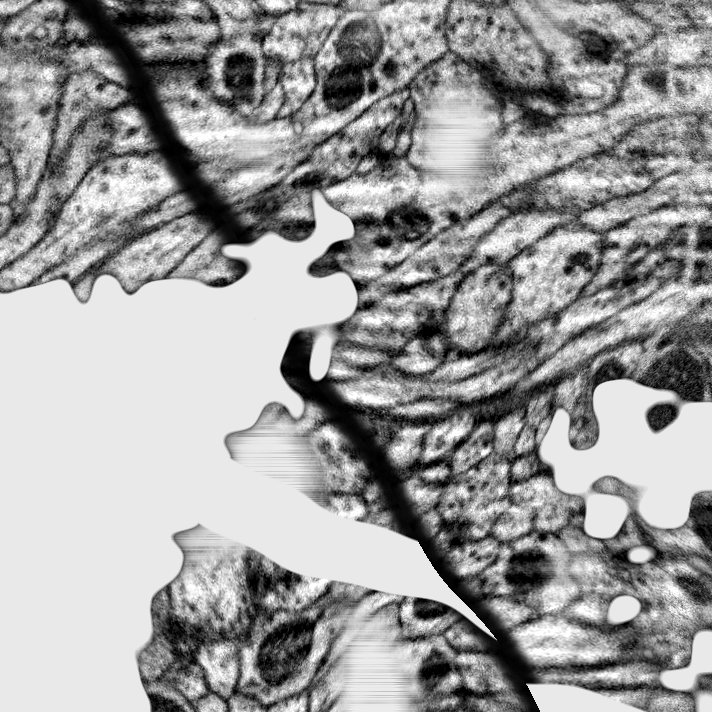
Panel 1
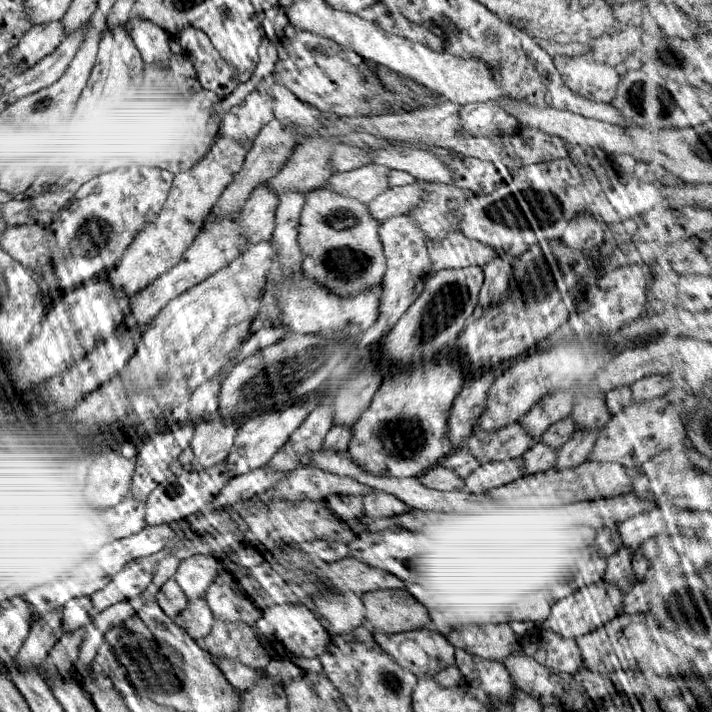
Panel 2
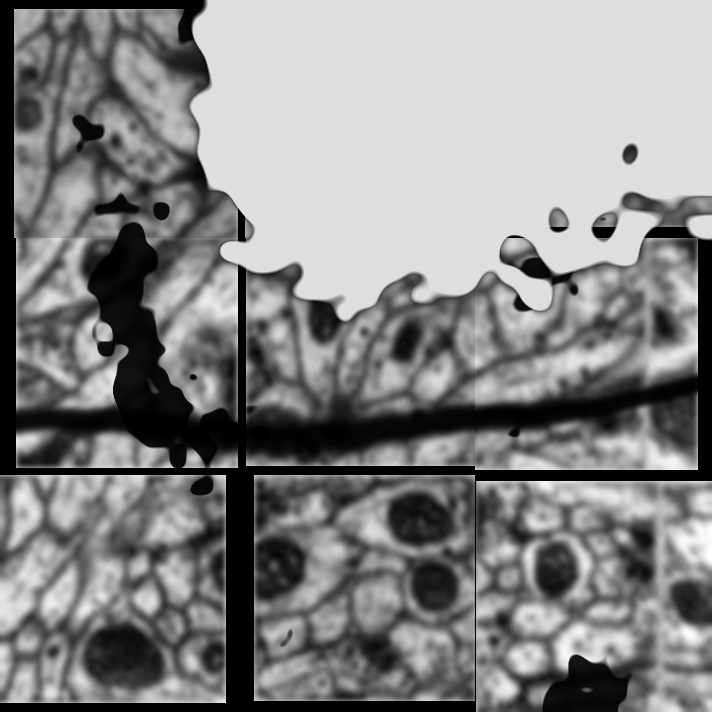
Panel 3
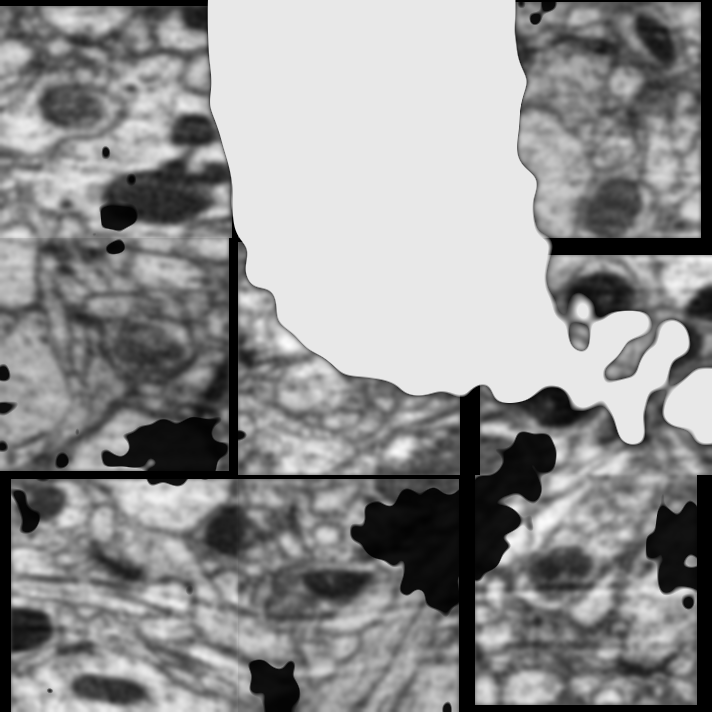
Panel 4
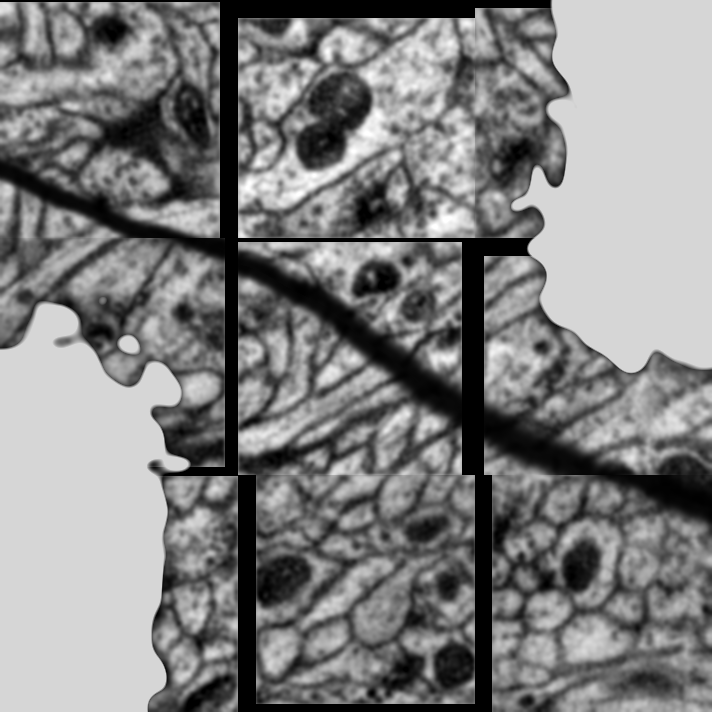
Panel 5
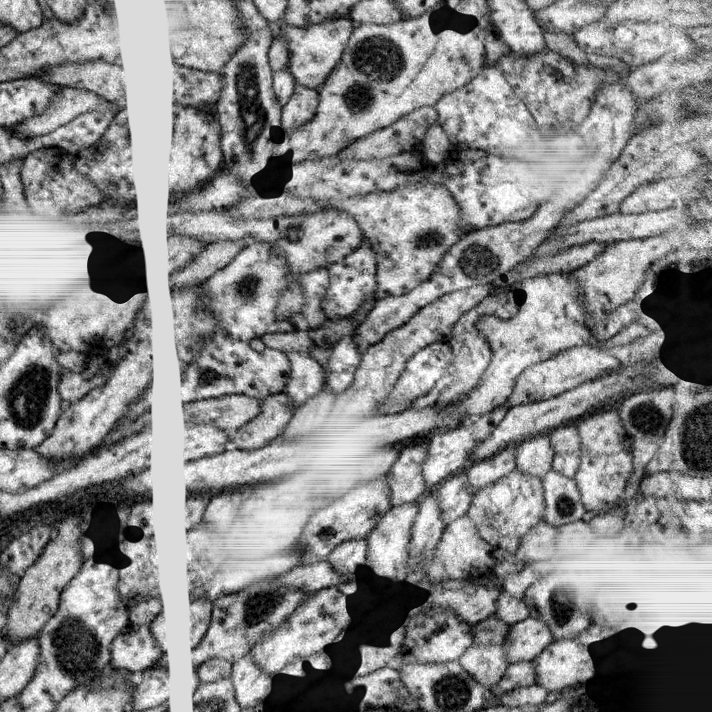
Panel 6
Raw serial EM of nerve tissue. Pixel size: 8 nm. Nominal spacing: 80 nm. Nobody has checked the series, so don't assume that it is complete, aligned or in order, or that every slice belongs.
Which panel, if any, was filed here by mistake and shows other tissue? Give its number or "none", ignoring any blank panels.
4

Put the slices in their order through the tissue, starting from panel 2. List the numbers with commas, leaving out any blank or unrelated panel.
2, 3, 1, 5, 6

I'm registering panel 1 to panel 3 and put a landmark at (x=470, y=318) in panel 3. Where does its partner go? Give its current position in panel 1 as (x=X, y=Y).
(x=470, y=291)

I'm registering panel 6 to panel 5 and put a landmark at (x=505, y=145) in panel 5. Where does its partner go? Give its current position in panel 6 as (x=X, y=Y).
(x=545, y=120)

